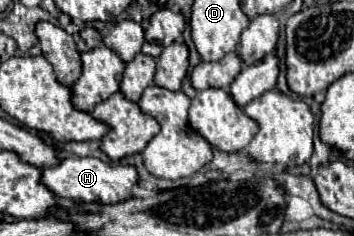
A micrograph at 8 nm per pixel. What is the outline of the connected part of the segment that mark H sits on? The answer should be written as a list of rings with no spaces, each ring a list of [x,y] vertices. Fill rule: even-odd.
[[[65,156],[55,166],[41,170],[41,184],[45,184],[45,188],[49,188],[59,198],[115,204],[131,196],[131,188],[137,184],[137,170],[133,166],[123,166],[123,164],[105,164],[99,158],[91,156],[87,158]]]

